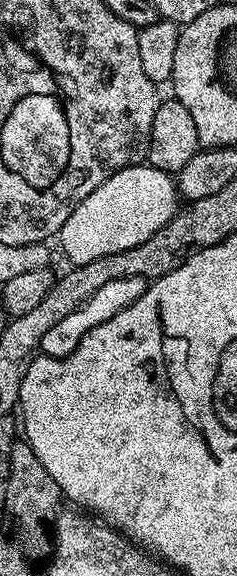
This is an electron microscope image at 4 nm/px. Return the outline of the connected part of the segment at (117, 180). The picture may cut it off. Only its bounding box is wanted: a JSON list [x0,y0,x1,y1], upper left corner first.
[58,163,178,265]

